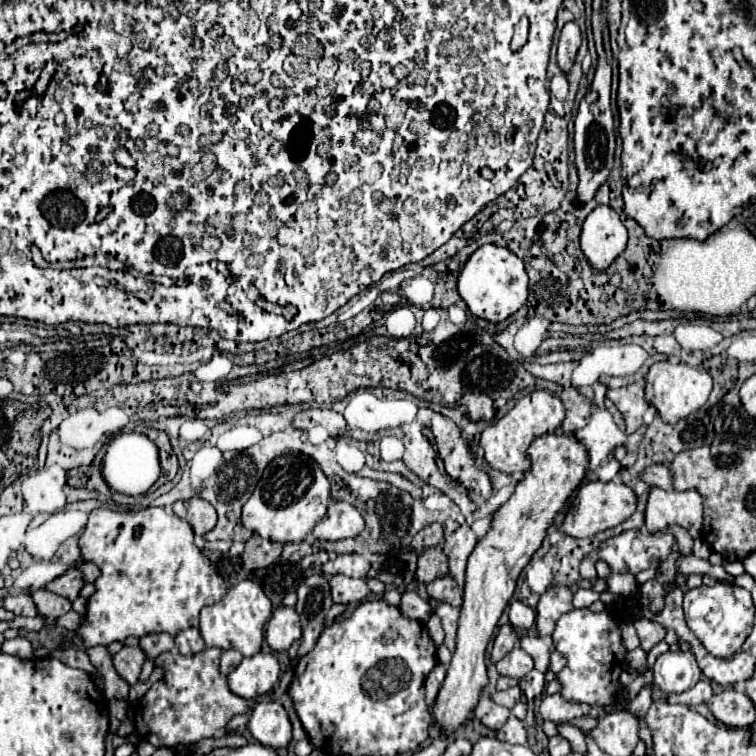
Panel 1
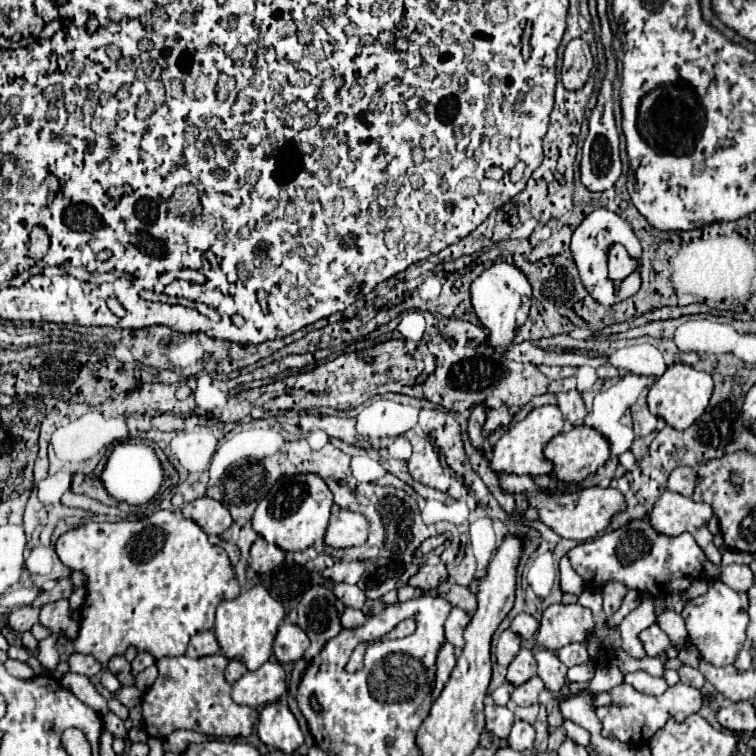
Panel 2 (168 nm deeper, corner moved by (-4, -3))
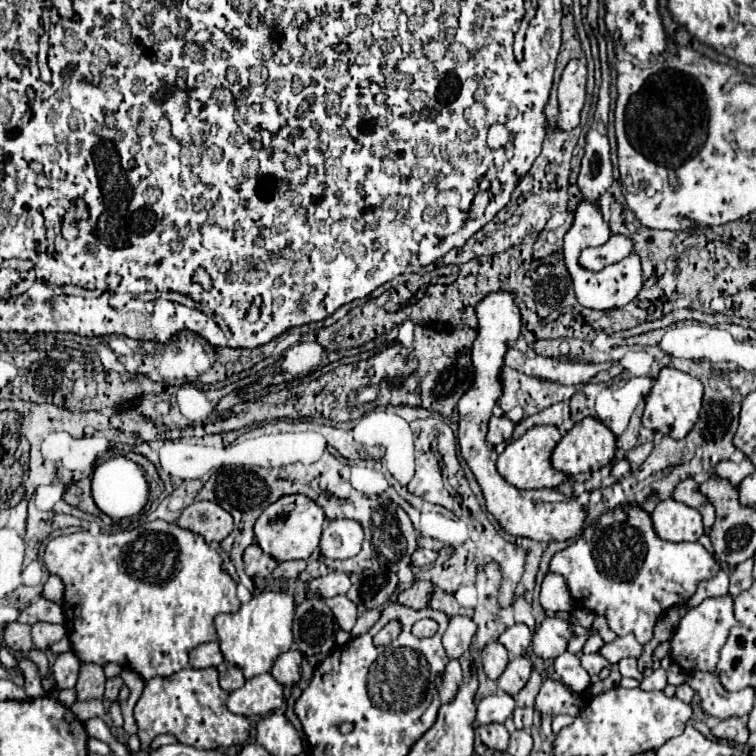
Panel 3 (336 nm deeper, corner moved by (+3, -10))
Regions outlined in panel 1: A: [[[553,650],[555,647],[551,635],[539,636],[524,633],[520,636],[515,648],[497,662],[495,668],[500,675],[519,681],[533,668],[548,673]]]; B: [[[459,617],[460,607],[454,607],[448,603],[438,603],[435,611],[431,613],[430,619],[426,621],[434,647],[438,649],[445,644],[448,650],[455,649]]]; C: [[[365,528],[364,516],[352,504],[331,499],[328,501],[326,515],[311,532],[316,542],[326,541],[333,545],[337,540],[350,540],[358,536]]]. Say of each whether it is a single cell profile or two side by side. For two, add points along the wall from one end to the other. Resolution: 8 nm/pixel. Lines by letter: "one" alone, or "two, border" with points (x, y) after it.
A: two, border (518, 643), (531, 658), (534, 667)
B: two, border (435, 612), (443, 629), (443, 643)
C: one

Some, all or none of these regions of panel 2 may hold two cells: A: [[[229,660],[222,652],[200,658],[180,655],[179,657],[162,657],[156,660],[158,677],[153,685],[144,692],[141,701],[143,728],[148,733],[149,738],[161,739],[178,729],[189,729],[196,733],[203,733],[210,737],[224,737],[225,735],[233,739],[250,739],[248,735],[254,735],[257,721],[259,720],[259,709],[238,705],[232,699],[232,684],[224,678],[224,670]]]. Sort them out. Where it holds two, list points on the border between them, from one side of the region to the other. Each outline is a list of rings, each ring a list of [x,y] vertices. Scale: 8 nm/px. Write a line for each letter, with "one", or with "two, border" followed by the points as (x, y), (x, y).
A: one

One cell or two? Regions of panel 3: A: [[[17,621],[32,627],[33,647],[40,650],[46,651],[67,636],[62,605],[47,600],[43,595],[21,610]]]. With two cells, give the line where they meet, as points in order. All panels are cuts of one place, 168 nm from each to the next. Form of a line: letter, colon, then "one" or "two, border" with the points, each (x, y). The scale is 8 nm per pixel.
A: two, border (63, 623), (37, 621), (32, 627)

